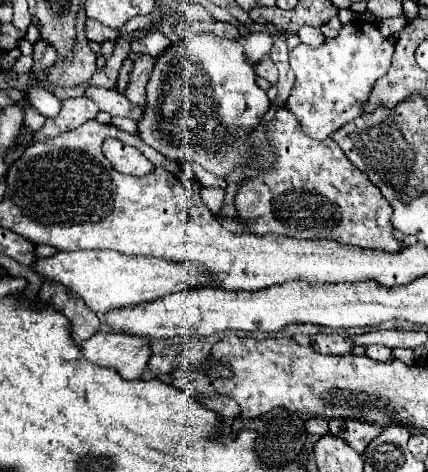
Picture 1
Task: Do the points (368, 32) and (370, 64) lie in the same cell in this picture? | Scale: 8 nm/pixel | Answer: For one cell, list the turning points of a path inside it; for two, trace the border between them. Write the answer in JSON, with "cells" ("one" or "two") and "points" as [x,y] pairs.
{"cells":"one","points":[[376,40]]}

